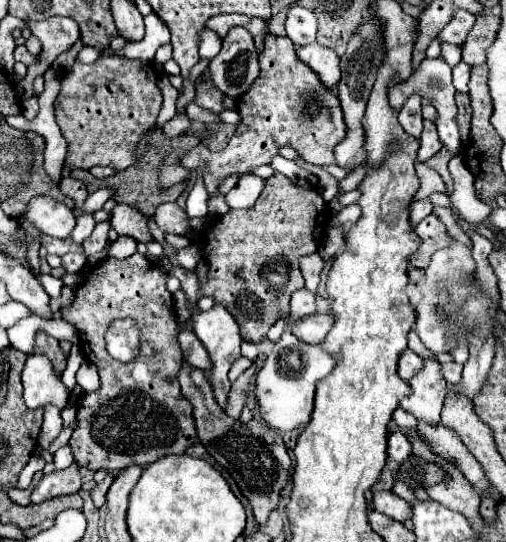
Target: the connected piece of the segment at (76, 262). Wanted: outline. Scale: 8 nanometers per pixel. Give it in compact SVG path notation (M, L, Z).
M72 251L62 257L62 265L68 273L78 273L84 267L84 253L82 251Z

